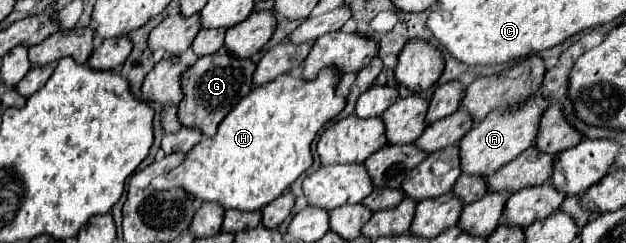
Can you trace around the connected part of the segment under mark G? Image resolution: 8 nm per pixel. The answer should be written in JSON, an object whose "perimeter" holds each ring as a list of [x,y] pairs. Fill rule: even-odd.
{"perimeter":[[[225,49],[213,55],[199,57],[189,67],[189,73],[185,73],[185,77],[181,79],[183,99],[179,103],[179,117],[183,127],[199,127],[203,129],[203,135],[213,137],[213,133],[217,131],[221,119],[229,113],[229,109],[233,109],[233,105],[237,105],[237,101],[245,97],[245,93],[249,93],[255,67],[257,65],[251,59],[241,59],[231,53],[227,55]]]}

